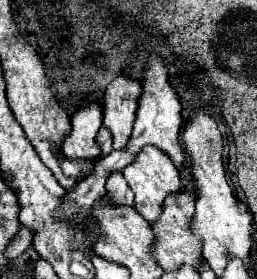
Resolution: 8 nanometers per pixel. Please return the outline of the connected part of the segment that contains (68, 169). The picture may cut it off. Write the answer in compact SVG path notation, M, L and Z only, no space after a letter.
M60 157L60 165L62 165L64 175L68 175L68 177L84 179L86 173L90 173L90 165L86 161L70 161L66 157Z

